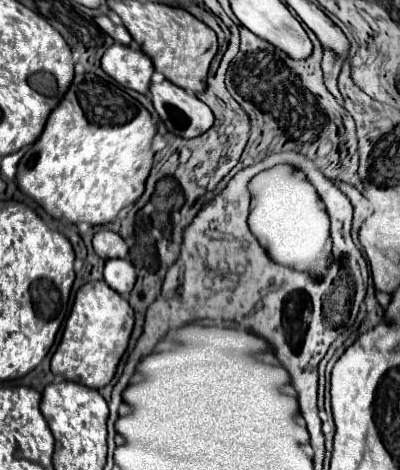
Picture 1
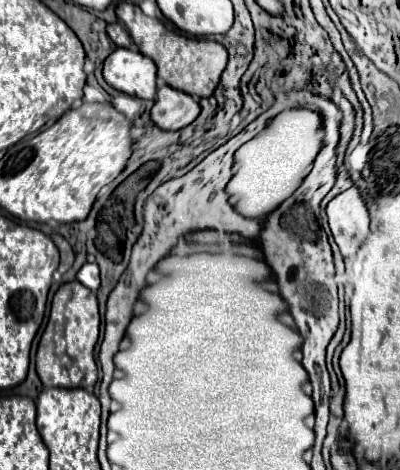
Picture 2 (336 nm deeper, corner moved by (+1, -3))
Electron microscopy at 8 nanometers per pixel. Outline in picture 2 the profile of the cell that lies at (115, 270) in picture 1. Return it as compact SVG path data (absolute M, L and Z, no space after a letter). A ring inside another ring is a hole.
M84 264L78 272L78 280L88 286L90 290L98 290L100 286L100 270L98 270L98 264Z

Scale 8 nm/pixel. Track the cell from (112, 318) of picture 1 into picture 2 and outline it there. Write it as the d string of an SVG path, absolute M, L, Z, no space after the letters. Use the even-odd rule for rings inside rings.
M78 280L62 284L54 294L50 320L40 338L36 354L36 372L44 388L92 388L98 380L98 366L94 358L94 346L100 334L98 298L92 290L86 290Z

